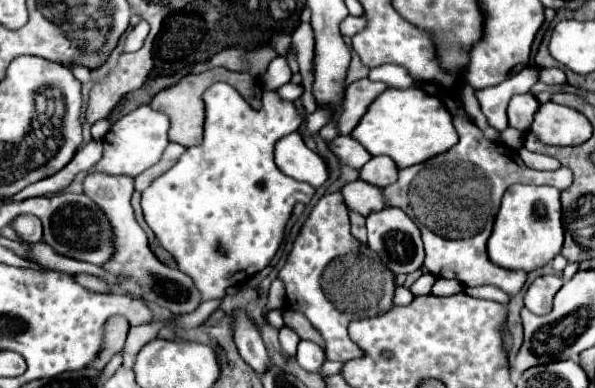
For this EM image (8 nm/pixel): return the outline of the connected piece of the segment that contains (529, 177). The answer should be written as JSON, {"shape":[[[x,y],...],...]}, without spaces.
{"shape":[[[454,117],[454,127],[460,135],[458,145],[426,163],[400,169],[398,181],[384,189],[386,201],[390,207],[404,209],[404,213],[408,213],[408,217],[420,227],[426,249],[424,267],[434,273],[434,277],[458,279],[466,287],[494,285],[508,295],[516,295],[526,283],[526,273],[506,271],[494,265],[486,255],[486,241],[492,233],[500,199],[514,183],[552,185],[562,191],[570,187],[572,171],[568,167],[556,171],[530,169],[518,157],[518,151],[502,143],[486,141],[482,131],[464,117]]]}

